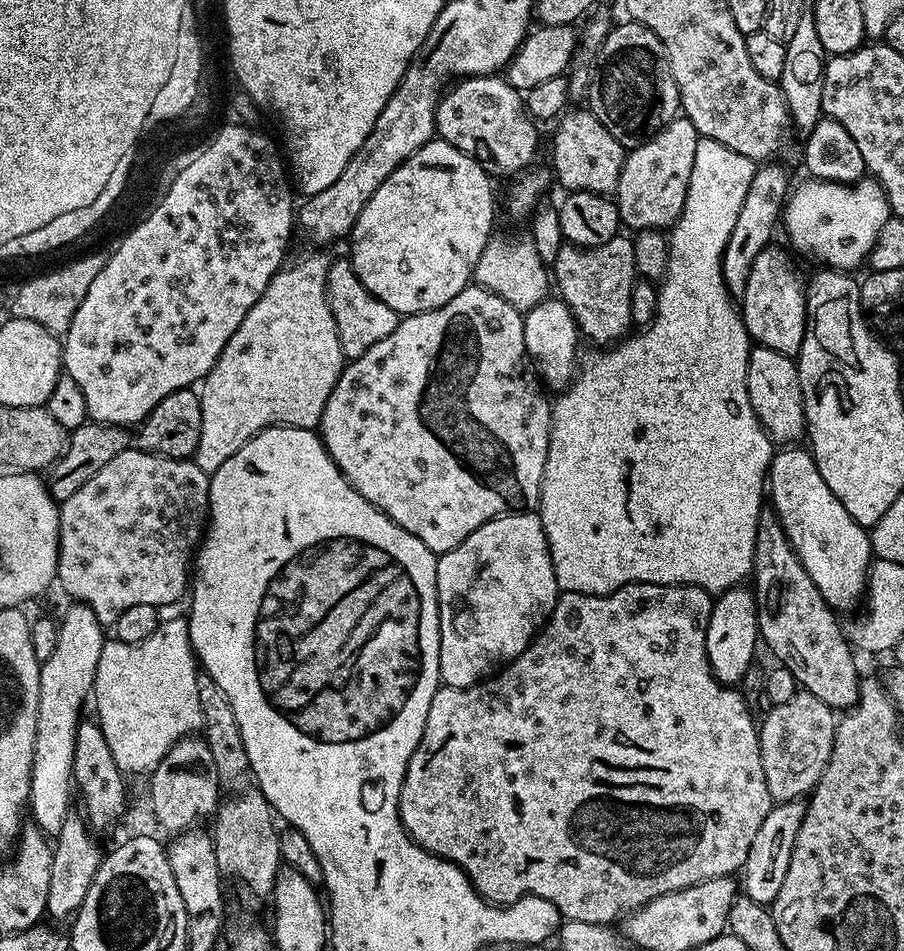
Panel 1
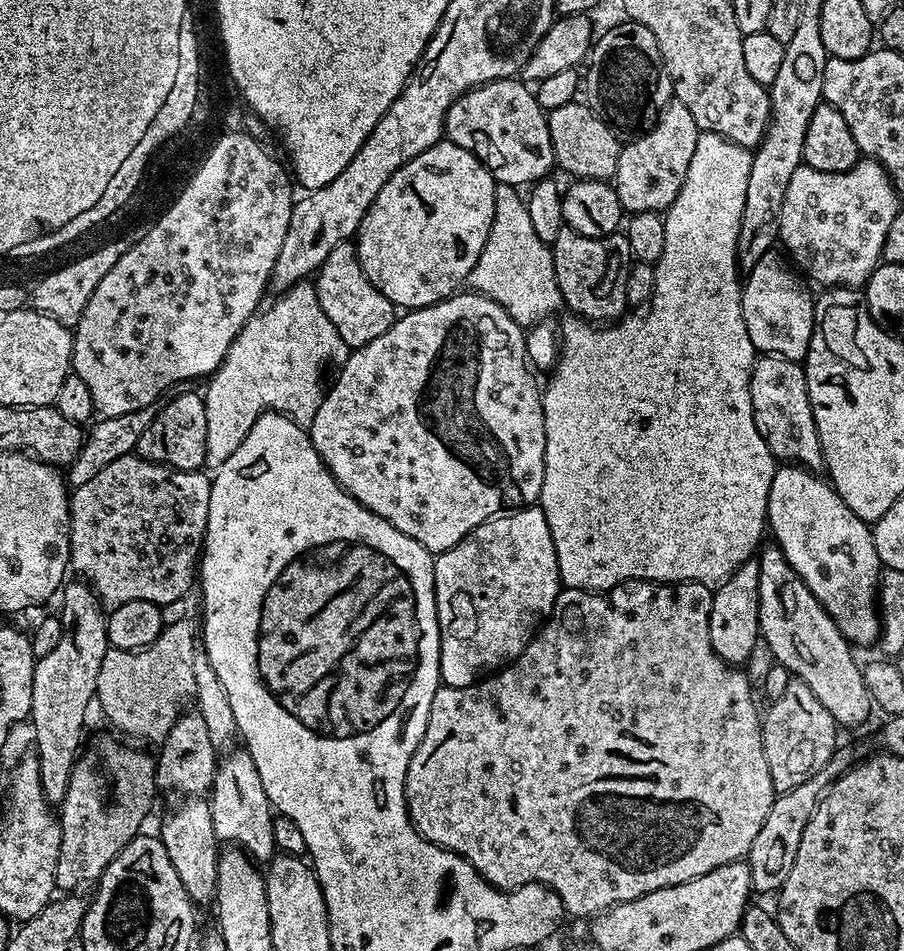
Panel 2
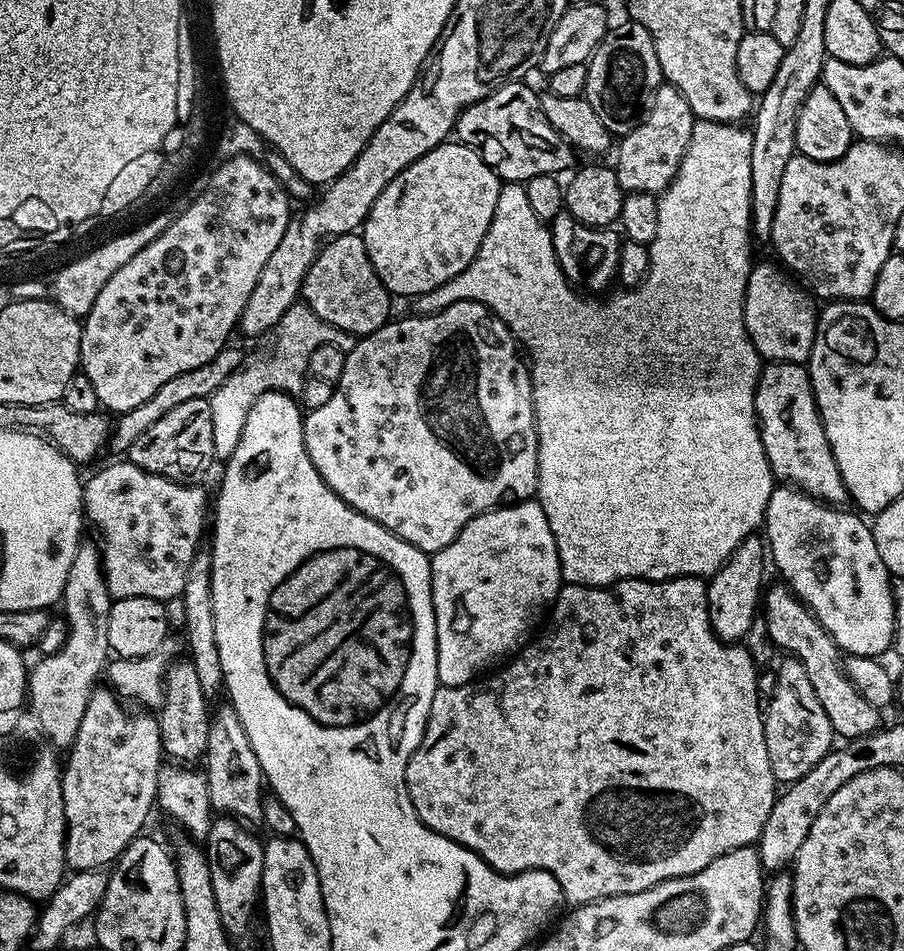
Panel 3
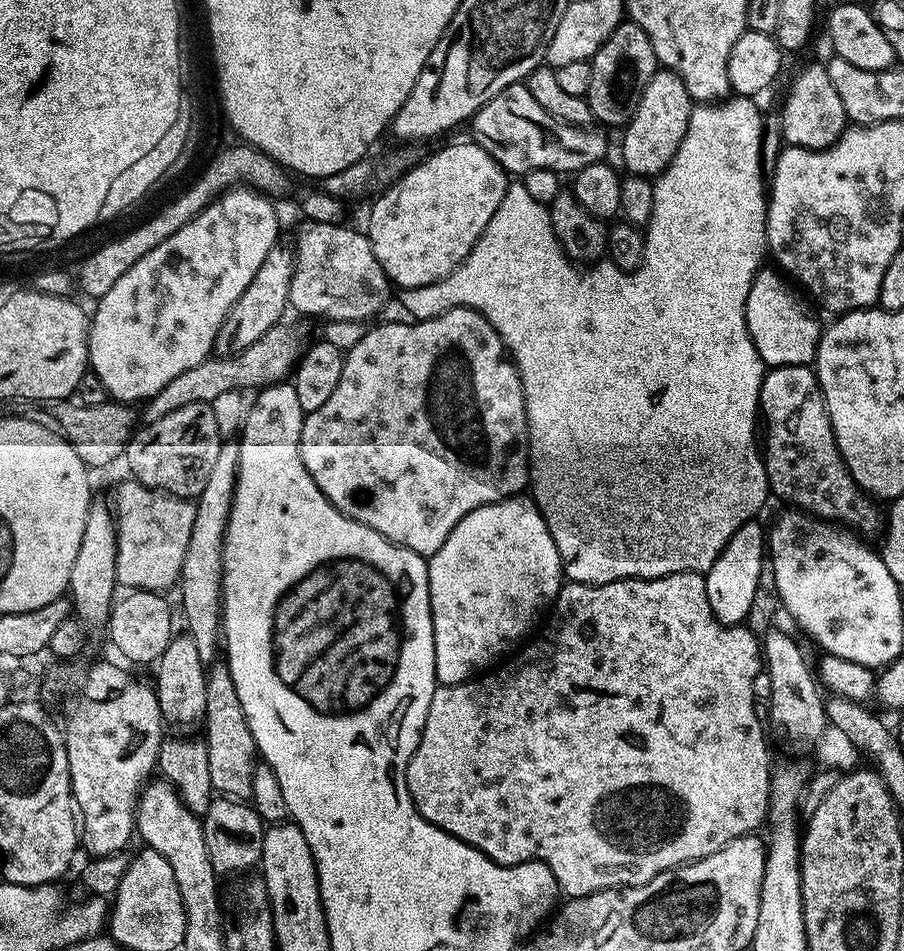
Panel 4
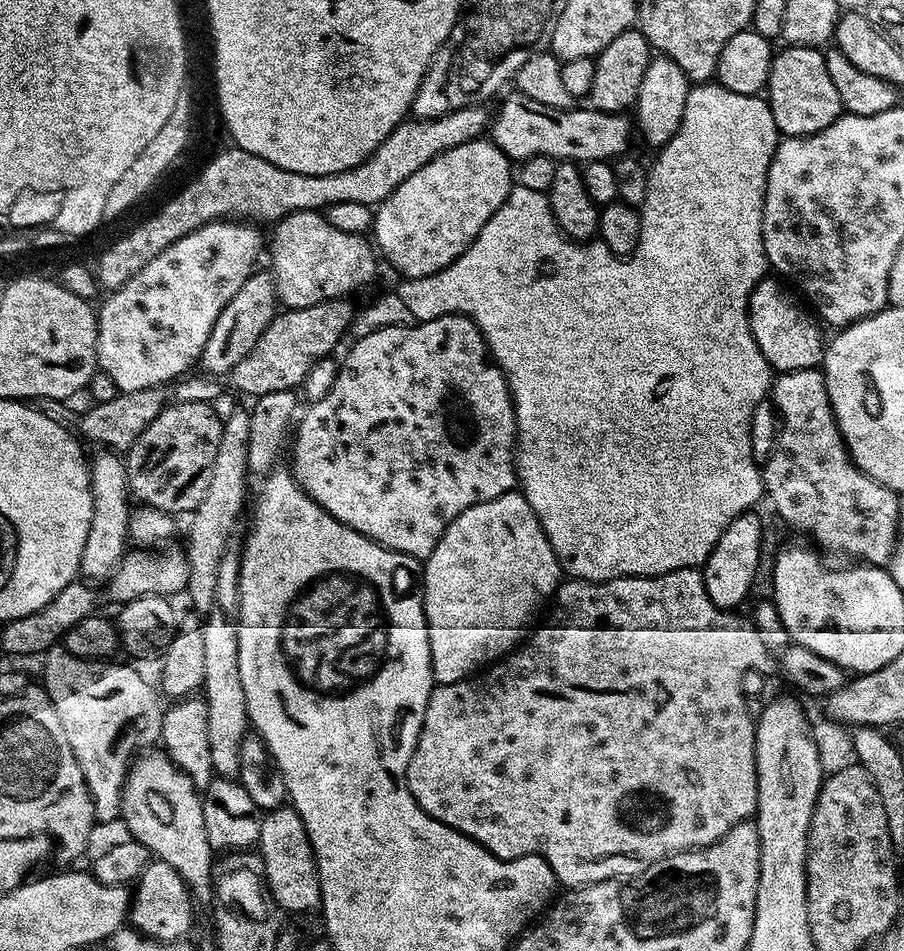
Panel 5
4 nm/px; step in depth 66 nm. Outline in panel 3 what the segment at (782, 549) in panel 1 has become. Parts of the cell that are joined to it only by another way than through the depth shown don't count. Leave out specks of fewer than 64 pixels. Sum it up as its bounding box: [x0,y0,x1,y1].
[762,582,881,738]

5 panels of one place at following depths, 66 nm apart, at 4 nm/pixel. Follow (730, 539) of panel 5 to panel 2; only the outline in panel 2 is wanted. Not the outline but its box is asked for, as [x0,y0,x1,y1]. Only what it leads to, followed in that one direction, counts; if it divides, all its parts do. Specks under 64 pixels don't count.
[708,559,761,666]

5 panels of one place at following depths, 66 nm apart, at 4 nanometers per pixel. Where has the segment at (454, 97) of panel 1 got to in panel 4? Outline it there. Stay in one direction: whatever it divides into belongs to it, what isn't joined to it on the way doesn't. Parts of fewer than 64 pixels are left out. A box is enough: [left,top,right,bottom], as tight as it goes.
[470,83,608,174]

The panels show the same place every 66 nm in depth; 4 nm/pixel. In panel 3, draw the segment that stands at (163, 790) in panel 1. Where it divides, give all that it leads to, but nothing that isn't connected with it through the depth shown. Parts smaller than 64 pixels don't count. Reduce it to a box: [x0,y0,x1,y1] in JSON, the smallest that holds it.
[158,659,210,762]

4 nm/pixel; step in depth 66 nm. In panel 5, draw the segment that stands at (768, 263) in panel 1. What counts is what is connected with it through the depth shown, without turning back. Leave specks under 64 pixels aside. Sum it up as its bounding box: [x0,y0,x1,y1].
[748,276,826,373]

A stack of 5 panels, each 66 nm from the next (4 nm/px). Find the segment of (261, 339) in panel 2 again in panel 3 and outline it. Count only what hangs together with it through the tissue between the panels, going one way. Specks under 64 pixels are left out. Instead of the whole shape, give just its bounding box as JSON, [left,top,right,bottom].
[210,302,342,458]

